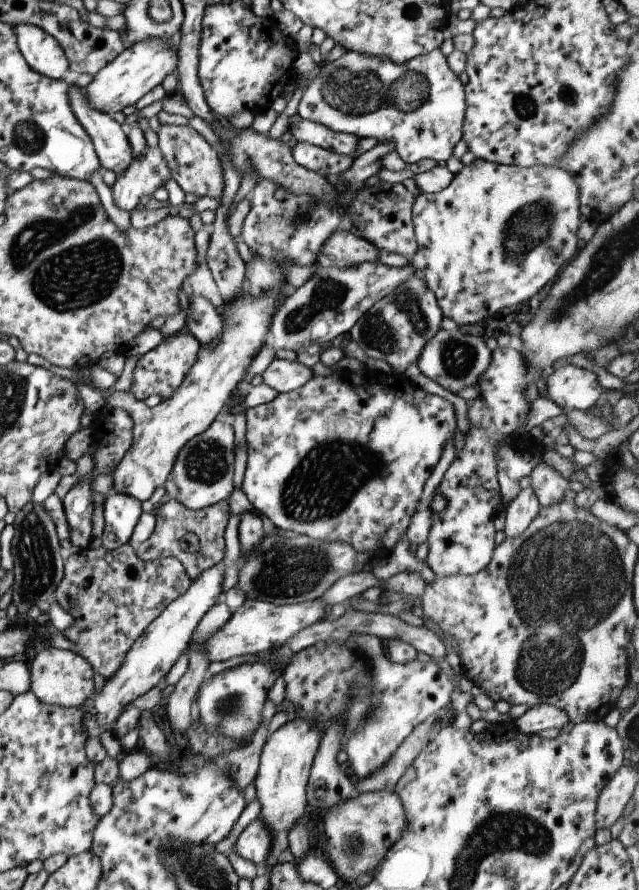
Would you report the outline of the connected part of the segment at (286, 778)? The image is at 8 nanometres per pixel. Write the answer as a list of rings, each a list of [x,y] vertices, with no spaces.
[[[297,718],[297,720],[287,721],[271,733],[260,750],[258,770],[253,784],[255,799],[260,807],[257,818],[271,832],[271,850],[264,863],[267,870],[273,868],[275,864],[295,865],[297,862],[289,851],[287,832],[299,821],[307,806],[305,787],[321,737],[321,732],[313,722]]]

